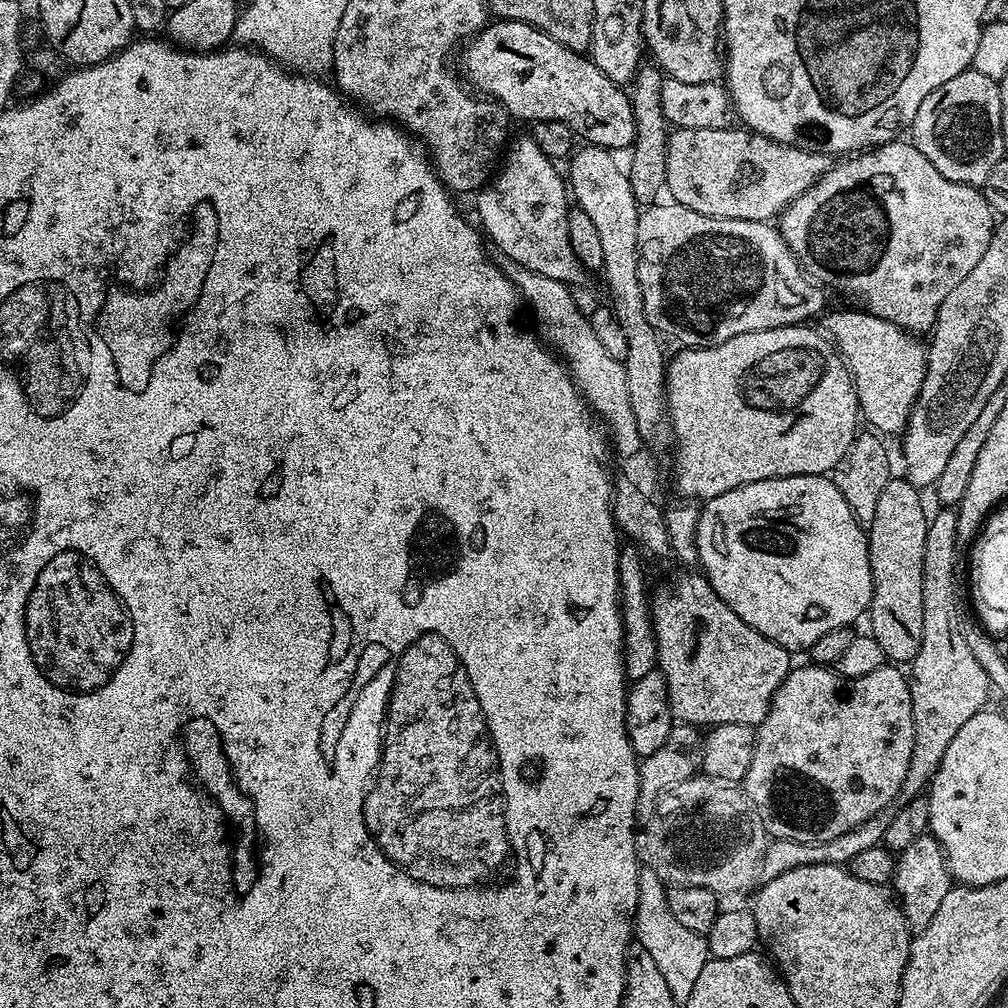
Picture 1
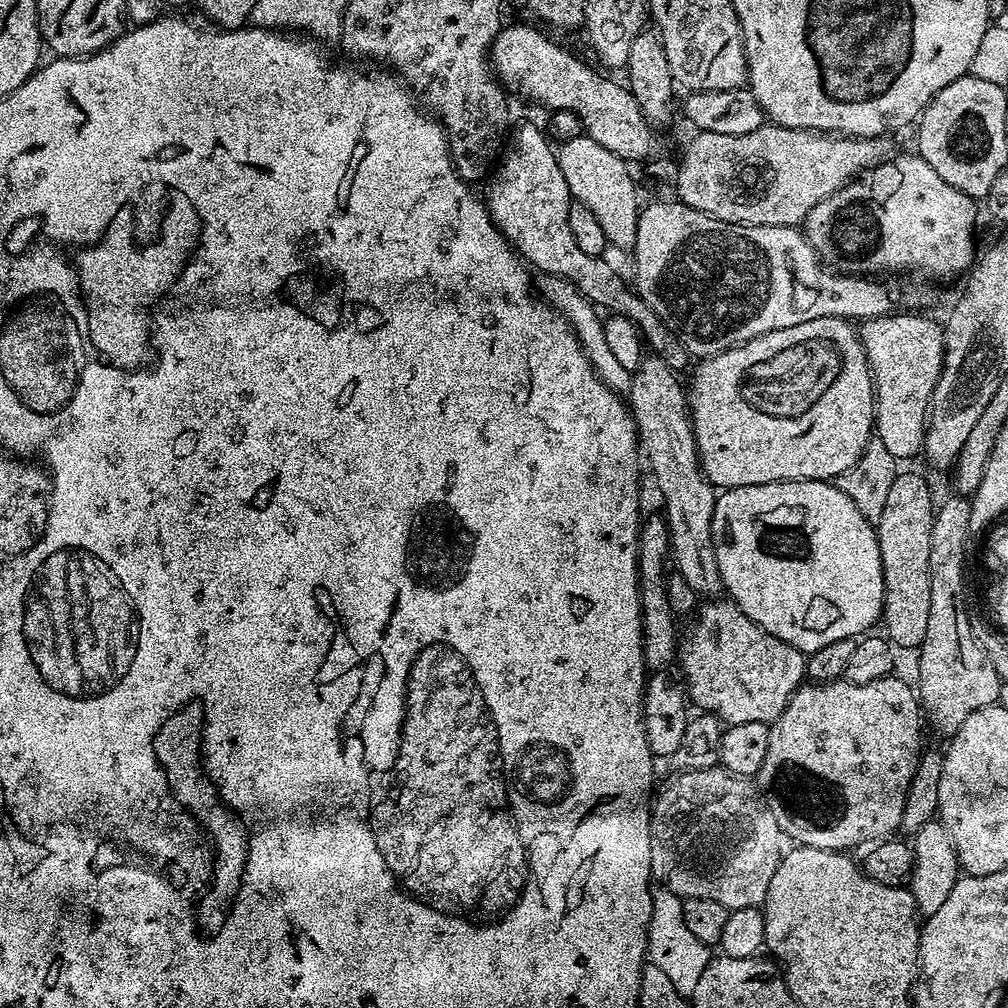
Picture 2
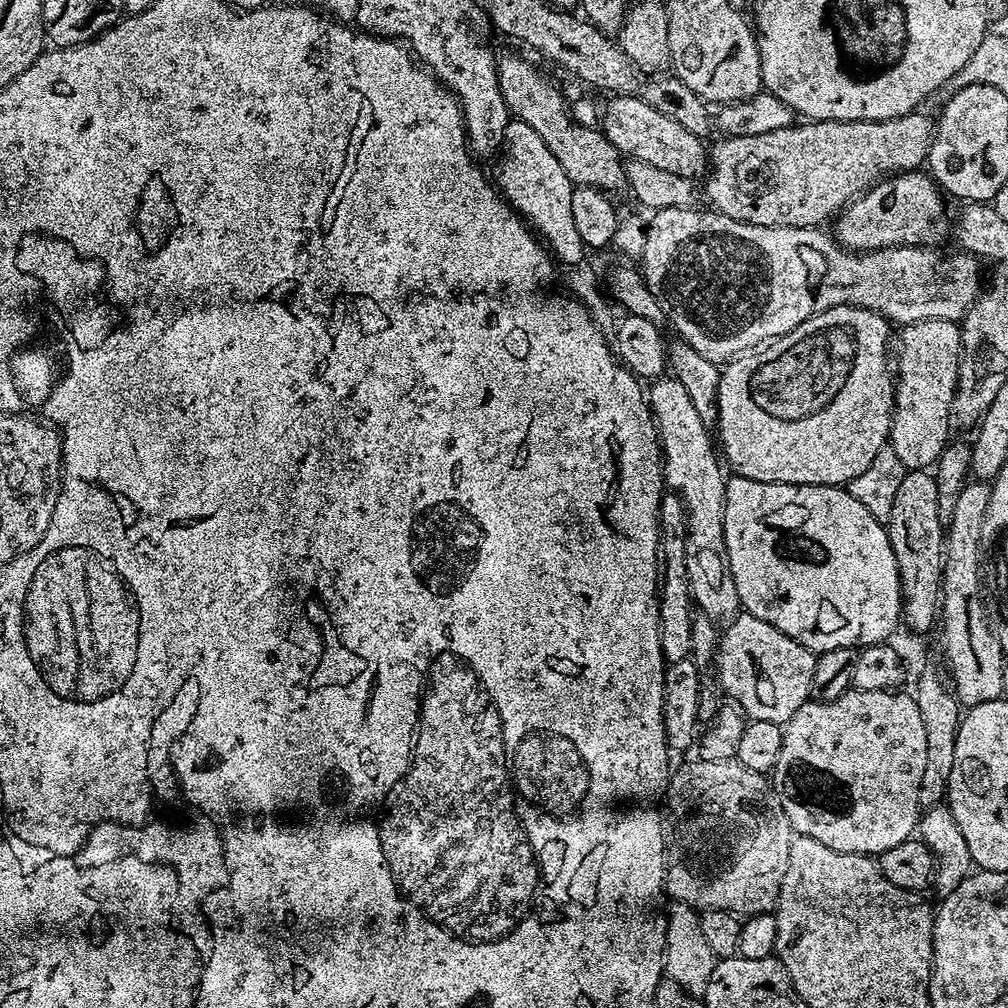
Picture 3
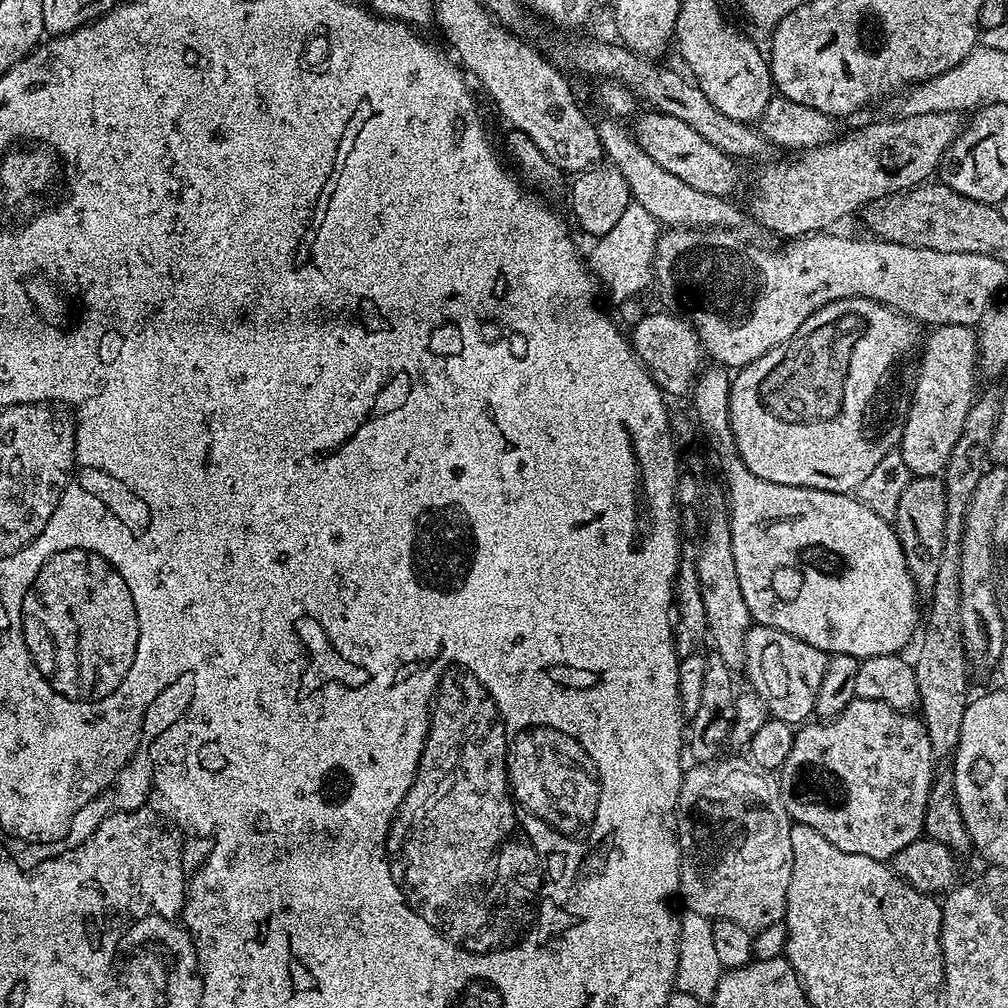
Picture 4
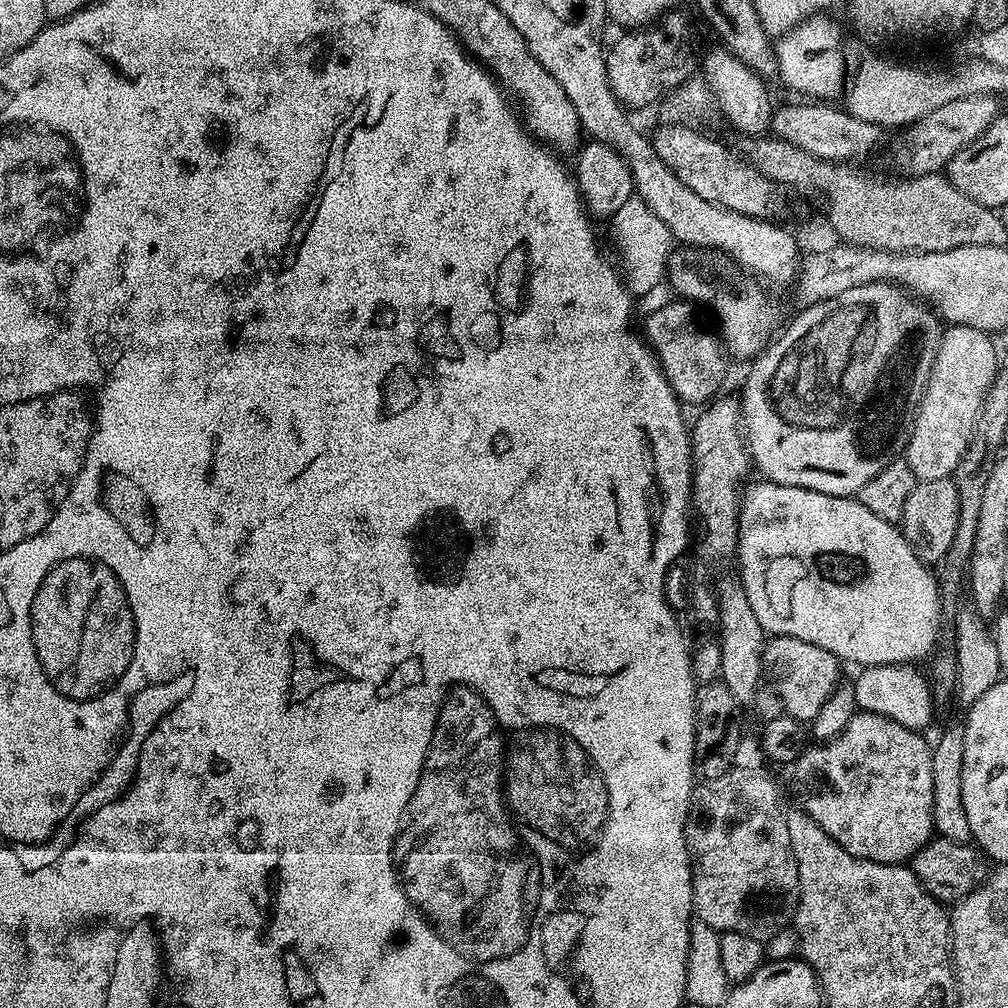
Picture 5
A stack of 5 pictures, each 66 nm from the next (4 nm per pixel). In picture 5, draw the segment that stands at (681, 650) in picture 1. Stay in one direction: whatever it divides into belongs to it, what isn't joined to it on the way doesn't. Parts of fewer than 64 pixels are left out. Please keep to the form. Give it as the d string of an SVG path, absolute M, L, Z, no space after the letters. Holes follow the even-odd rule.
M772 636L765 643L763 657L767 675L772 675L772 684L781 696L783 711L801 722L811 722L815 718L822 708L822 702L830 698L830 694L842 680L841 661L830 654L830 650L822 650L822 646L814 646L798 638Z

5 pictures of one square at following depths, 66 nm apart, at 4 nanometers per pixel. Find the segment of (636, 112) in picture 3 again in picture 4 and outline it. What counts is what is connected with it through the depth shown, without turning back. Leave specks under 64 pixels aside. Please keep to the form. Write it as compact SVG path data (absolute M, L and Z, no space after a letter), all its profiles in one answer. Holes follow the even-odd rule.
M655 110L645 111L645 116L641 118L634 128L634 137L638 146L642 148L650 156L654 158L654 162L658 162L658 166L662 166L662 170L670 170L670 174L674 174L674 178L682 178L682 182L686 182L686 186L694 186L694 190L702 190L702 194L714 194L715 196L731 197L732 191L736 188L740 176L736 173L737 161L733 157L722 154L722 150L718 150L718 146L710 146L710 142L706 142L706 138L702 138L702 134L698 134L698 130L690 130L690 126L686 126L686 122L678 122L678 118L670 118L666 114Z

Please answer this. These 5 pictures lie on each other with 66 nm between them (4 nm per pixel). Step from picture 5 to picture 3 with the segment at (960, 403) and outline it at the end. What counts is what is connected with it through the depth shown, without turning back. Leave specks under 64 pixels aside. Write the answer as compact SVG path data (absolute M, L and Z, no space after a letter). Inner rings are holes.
M926 320L903 325L899 331L900 337L894 340L894 403L888 438L894 454L901 459L906 469L928 470L935 465L950 440L948 424L960 365L960 326L955 320Z

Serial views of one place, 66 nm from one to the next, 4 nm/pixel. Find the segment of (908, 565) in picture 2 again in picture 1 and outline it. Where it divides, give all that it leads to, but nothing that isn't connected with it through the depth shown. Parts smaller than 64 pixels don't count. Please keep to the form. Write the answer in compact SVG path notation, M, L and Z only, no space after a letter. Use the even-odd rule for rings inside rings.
M890 478L886 482L886 490L882 490L882 494L878 498L878 506L874 509L874 522L867 525L868 533L868 553L870 554L870 574L872 575L872 601L866 613L866 621L870 627L870 635L876 639L878 646L882 646L885 657L892 662L900 662L896 660L904 660L910 662L918 654L918 646L922 646L922 634L924 627L922 626L922 558L926 554L926 530L928 529L929 513L924 513L924 504L920 501L921 489L917 485L912 484L906 478Z

